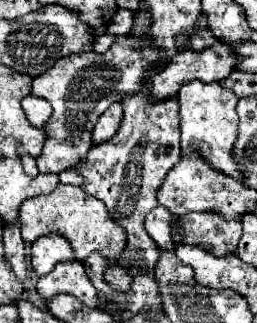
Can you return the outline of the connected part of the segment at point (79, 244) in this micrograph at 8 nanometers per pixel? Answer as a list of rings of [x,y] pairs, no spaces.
[[[59,184],[55,188],[55,192],[47,194],[47,196],[35,196],[35,198],[27,198],[21,204],[19,210],[19,220],[21,220],[21,236],[25,242],[35,242],[41,236],[47,234],[59,234],[63,238],[69,240],[75,260],[85,262],[89,254],[99,252],[103,256],[107,256],[109,264],[107,264],[107,274],[105,280],[111,288],[115,288],[117,292],[127,292],[131,288],[133,278],[125,272],[125,268],[121,266],[121,254],[127,246],[127,232],[111,218],[111,214],[107,212],[107,208],[103,206],[101,200],[85,194],[83,188],[79,186],[65,186]]]

